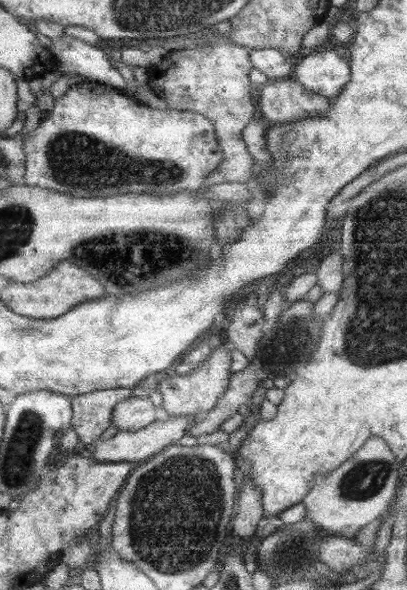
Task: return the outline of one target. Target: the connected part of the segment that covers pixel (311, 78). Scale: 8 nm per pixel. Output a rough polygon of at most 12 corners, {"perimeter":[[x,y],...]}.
{"perimeter":[[313,52],[295,66],[305,89],[336,98],[350,79],[337,52]]}

